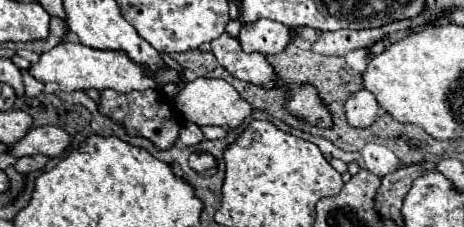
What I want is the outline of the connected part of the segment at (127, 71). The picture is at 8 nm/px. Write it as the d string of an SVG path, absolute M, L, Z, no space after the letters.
M62 41L54 49L40 53L40 59L28 67L28 73L40 81L48 83L54 81L60 91L88 91L88 89L114 89L120 93L130 93L134 89L144 91L144 89L158 89L168 81L178 81L178 71L166 69L166 77L162 81L150 81L134 61L126 57L126 53L110 53L110 51L98 51L98 49L86 49L82 43L72 43L72 41Z

